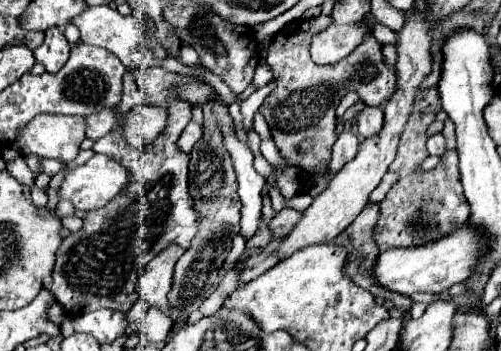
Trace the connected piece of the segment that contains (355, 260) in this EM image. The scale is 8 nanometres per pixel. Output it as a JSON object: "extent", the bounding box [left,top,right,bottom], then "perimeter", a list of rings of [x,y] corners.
{"extent":[333,204,411,326],"perimeter":[[[367,204],[363,208],[363,212],[351,222],[351,226],[347,230],[343,230],[333,242],[339,244],[339,246],[345,246],[349,250],[349,264],[347,264],[347,272],[349,276],[355,280],[355,284],[359,284],[361,288],[369,290],[371,294],[375,296],[381,296],[381,298],[389,298],[395,308],[403,310],[403,324],[407,326],[407,322],[411,322],[411,300],[407,296],[401,296],[401,294],[395,294],[387,288],[383,288],[377,280],[375,280],[375,262],[377,262],[377,256],[379,256],[379,248],[375,244],[375,226],[377,226],[377,220],[379,220],[379,204]]]}

